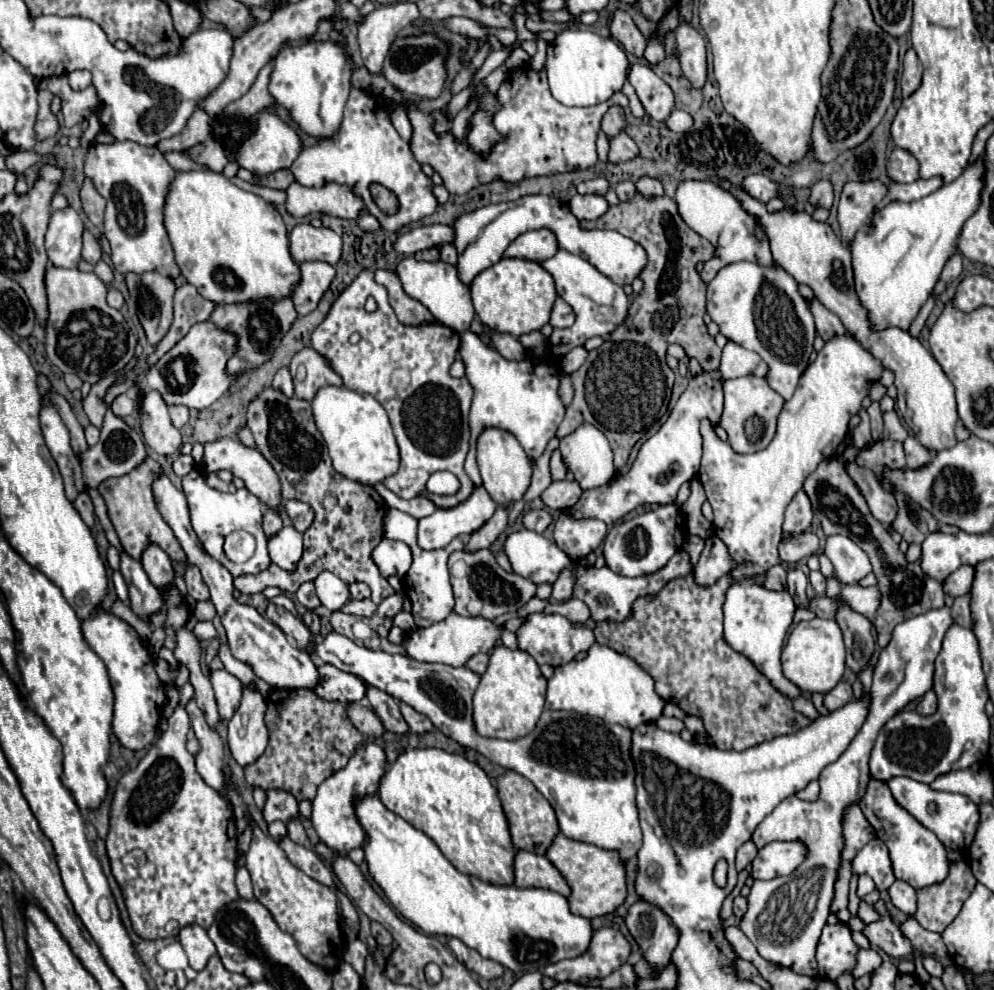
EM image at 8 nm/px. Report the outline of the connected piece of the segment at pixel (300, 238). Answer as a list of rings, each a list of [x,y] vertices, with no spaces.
[[[297,224],[291,234],[291,256],[297,264],[309,260],[323,260],[337,264],[341,258],[341,238],[331,228],[315,228],[311,224]]]

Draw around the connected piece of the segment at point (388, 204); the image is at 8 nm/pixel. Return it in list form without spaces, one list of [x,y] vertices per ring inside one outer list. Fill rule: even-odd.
[[[373,184],[373,188],[369,188],[373,192],[373,200],[375,204],[385,212],[385,214],[395,214],[399,208],[399,200],[393,192],[389,192],[385,186],[381,184]]]

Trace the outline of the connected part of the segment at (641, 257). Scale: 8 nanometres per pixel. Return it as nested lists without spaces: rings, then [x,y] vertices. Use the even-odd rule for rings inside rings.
[[[525,196],[515,202],[501,202],[501,204],[489,204],[483,206],[471,214],[463,214],[453,222],[455,228],[455,248],[459,252],[457,262],[457,274],[459,280],[465,286],[471,286],[473,278],[483,272],[485,268],[493,266],[497,260],[501,260],[505,248],[511,240],[515,240],[519,234],[529,230],[541,230],[547,228],[557,236],[559,248],[567,250],[577,256],[587,256],[587,260],[607,278],[611,278],[615,284],[625,286],[631,284],[645,268],[647,256],[641,244],[635,240],[629,240],[627,236],[621,236],[613,230],[585,230],[581,228],[579,220],[571,214],[569,206],[553,196]]]

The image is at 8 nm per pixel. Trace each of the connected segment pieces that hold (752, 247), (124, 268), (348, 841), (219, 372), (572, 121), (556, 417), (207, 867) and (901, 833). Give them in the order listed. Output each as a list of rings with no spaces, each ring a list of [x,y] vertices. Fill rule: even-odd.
[[[685,180],[677,186],[675,202],[679,206],[681,218],[687,222],[689,228],[693,228],[699,236],[707,238],[715,246],[715,256],[703,264],[701,278],[703,282],[711,282],[713,276],[735,262],[749,260],[761,266],[773,266],[773,256],[769,250],[769,238],[765,234],[765,228],[759,224],[759,220],[745,212],[741,208],[741,202],[731,194],[725,192],[725,188],[713,184],[713,182],[701,182],[701,180]]]
[[[135,142],[91,144],[85,158],[85,176],[93,180],[97,192],[107,200],[103,232],[111,244],[113,266],[121,274],[157,270],[177,278],[181,272],[163,226],[163,206],[175,170],[167,164],[163,154],[155,146],[141,146]]]
[[[365,740],[355,754],[349,758],[349,764],[337,772],[333,772],[323,784],[317,788],[317,796],[313,800],[313,828],[317,830],[319,838],[333,850],[345,854],[353,848],[363,848],[367,844],[367,834],[361,828],[357,814],[355,814],[355,800],[365,798],[365,796],[375,796],[379,790],[379,780],[385,774],[387,768],[387,756],[385,750],[371,742]]]
[[[209,320],[195,324],[165,356],[157,360],[157,364],[153,364],[145,372],[145,380],[143,384],[139,384],[139,394],[157,390],[167,406],[181,404],[195,410],[209,408],[235,382],[235,378],[229,376],[225,370],[227,360],[235,354],[235,344],[237,338],[233,334],[219,330]]]
[[[527,66],[517,70],[517,78],[513,72],[507,74],[497,92],[497,104],[499,108],[493,114],[493,126],[503,136],[503,140],[497,142],[485,156],[473,152],[465,140],[457,142],[451,130],[439,136],[433,130],[435,120],[431,114],[409,110],[409,120],[413,124],[411,150],[417,162],[431,164],[441,174],[451,194],[467,194],[475,186],[489,184],[493,180],[519,182],[533,176],[551,176],[577,168],[593,168],[597,164],[595,142],[603,114],[607,112],[609,104],[627,108],[629,100],[617,92],[611,96],[611,102],[595,104],[593,108],[569,108],[551,96],[545,68],[533,70]]]
[[[463,332],[461,334],[461,348],[459,354],[467,366],[467,380],[471,382],[475,394],[469,414],[469,426],[471,426],[471,450],[465,460],[465,472],[473,480],[473,484],[481,484],[481,478],[477,474],[477,462],[475,462],[475,444],[479,434],[485,428],[501,428],[513,434],[519,444],[523,446],[525,454],[531,460],[537,460],[547,442],[555,436],[563,416],[565,406],[561,404],[561,398],[557,394],[559,388],[559,370],[547,360],[537,360],[533,356],[527,356],[521,362],[505,360],[495,348],[485,346],[477,334]]]
[[[187,682],[187,684],[183,686],[183,690],[181,690],[181,704],[175,708],[173,716],[167,720],[167,722],[169,722],[167,730],[165,730],[165,732],[161,734],[161,738],[151,746],[151,750],[149,750],[149,752],[145,754],[145,758],[137,764],[137,768],[129,770],[129,772],[119,780],[119,784],[117,784],[115,790],[117,790],[117,792],[123,792],[125,796],[121,796],[121,798],[115,800],[115,794],[113,794],[113,802],[111,802],[111,828],[109,828],[109,834],[107,834],[107,854],[109,854],[109,860],[111,860],[111,872],[113,872],[115,880],[117,880],[119,886],[121,886],[121,892],[123,892],[123,898],[125,898],[125,906],[127,906],[127,910],[129,910],[129,918],[131,918],[133,930],[135,930],[141,938],[147,938],[147,940],[157,940],[157,938],[175,936],[183,926],[189,926],[189,924],[199,924],[199,926],[203,926],[203,928],[209,928],[209,926],[213,924],[213,920],[215,920],[215,914],[217,914],[225,904],[229,904],[229,902],[233,902],[233,900],[239,900],[239,898],[241,898],[239,892],[237,892],[237,888],[235,888],[235,872],[237,872],[237,828],[235,828],[233,810],[231,810],[229,802],[227,802],[217,790],[209,788],[209,786],[201,780],[201,776],[199,776],[199,772],[197,772],[197,768],[195,768],[195,756],[189,754],[187,748],[185,748],[185,744],[187,744],[187,732],[189,732],[189,716],[187,716],[187,712],[185,712],[185,704],[189,702],[191,696],[193,696],[193,686]],[[135,848],[141,848],[141,850],[145,852],[147,862],[145,862],[143,866],[139,866],[139,868],[129,866],[129,864],[125,866],[125,864],[123,864],[123,856],[127,856],[127,854],[129,854],[131,850],[135,850]],[[171,920],[177,922],[177,928],[171,930],[171,932],[167,932],[167,922],[171,922]]]
[[[869,778],[865,794],[859,800],[859,808],[863,810],[869,824],[875,828],[877,836],[889,848],[893,870],[895,870],[897,878],[909,882],[913,888],[923,888],[923,886],[941,882],[947,876],[947,872],[949,872],[947,848],[939,842],[939,838],[933,832],[929,832],[905,808],[901,808],[897,804],[897,800],[893,800],[893,794],[889,792],[887,782]]]

